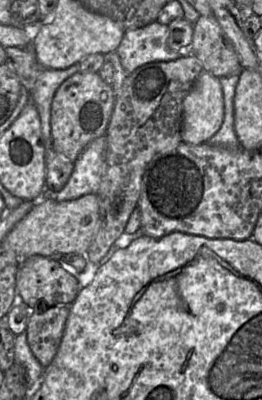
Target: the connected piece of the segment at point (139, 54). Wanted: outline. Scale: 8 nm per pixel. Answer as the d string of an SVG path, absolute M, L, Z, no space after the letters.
M154 21L144 27L125 32L116 52L128 75L145 64L173 61L188 54L168 47L168 30L168 25Z

